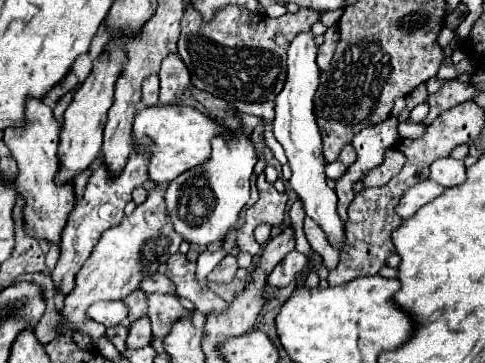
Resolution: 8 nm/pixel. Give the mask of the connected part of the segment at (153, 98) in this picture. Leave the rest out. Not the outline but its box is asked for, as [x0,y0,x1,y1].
[142,74,158,106]

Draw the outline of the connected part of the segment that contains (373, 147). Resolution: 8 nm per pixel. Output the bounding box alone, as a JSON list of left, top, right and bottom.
[336,116,400,220]

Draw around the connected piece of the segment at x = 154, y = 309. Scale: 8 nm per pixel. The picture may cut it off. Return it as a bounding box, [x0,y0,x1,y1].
[148,294,194,338]

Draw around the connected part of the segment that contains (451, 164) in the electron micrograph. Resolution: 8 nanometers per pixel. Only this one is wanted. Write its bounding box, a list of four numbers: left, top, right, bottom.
[430,158,466,188]

